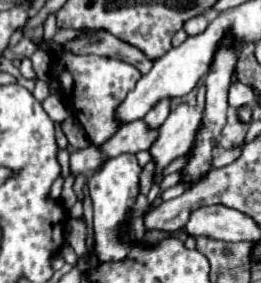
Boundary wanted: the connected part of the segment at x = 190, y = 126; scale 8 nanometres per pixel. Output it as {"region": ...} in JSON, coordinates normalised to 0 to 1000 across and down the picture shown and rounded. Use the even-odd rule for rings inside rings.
{"region":[[[713,364],[682,371],[651,392],[644,420],[605,456],[605,491],[567,527],[582,548],[582,569],[598,583],[582,647],[613,647],[628,633],[621,604],[682,555],[713,548],[728,512],[743,505],[751,463],[766,449],[774,399],[751,378],[728,378]]]}

